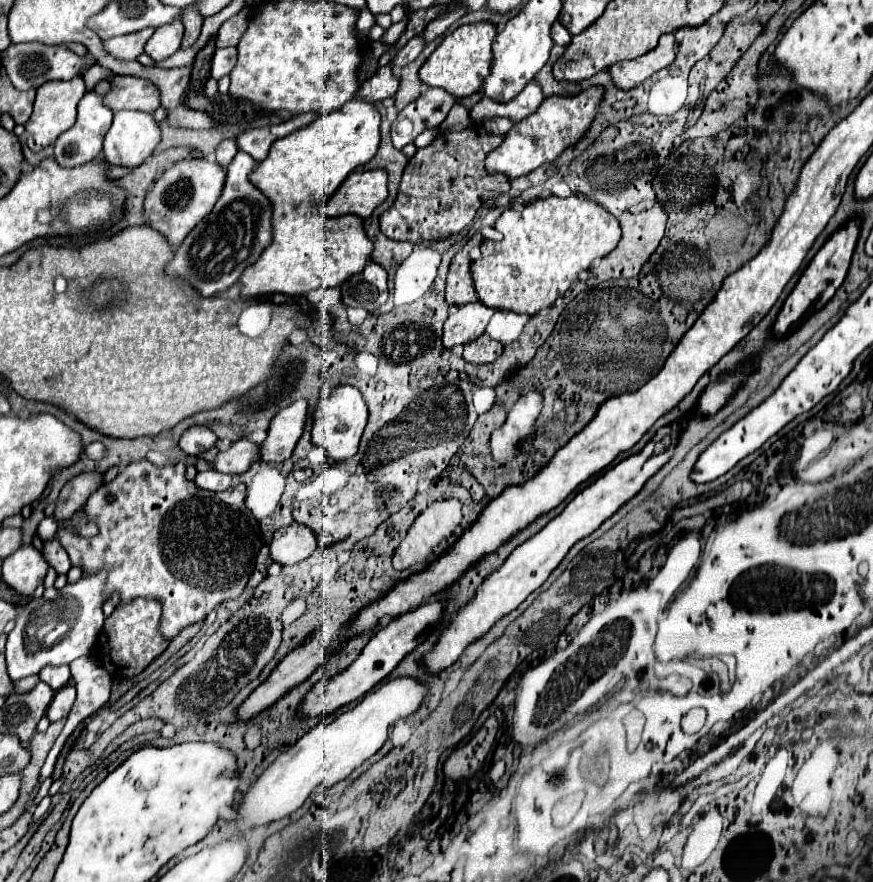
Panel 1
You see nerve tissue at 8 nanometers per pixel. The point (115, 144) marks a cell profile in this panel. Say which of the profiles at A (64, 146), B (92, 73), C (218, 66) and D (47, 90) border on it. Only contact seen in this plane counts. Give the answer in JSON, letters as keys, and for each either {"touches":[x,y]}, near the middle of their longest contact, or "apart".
{"A":{"touches":[105,134]},"B":"apart","C":"apart","D":"apart"}

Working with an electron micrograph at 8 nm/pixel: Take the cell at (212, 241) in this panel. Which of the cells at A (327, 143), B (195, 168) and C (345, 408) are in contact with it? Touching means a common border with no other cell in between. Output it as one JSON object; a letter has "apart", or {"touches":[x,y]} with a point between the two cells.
{"A":{"touches":[271,218]},"B":{"touches":[209,211]},"C":"apart"}

